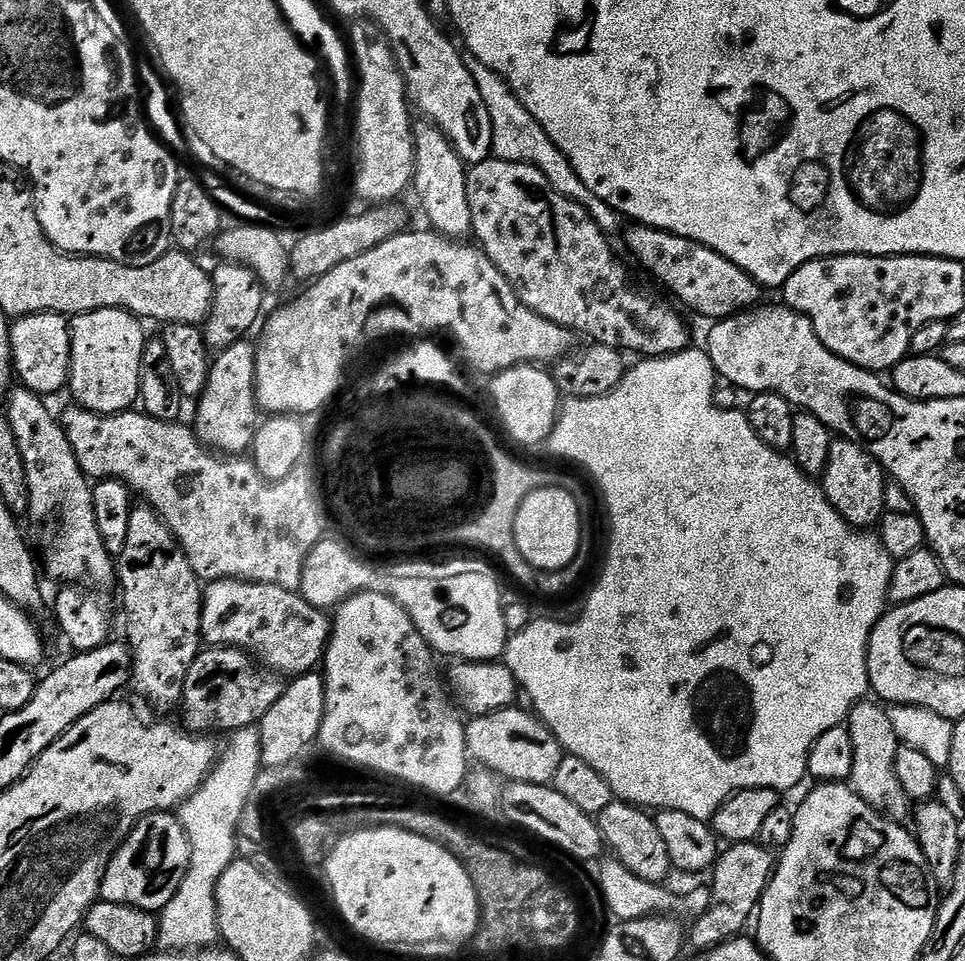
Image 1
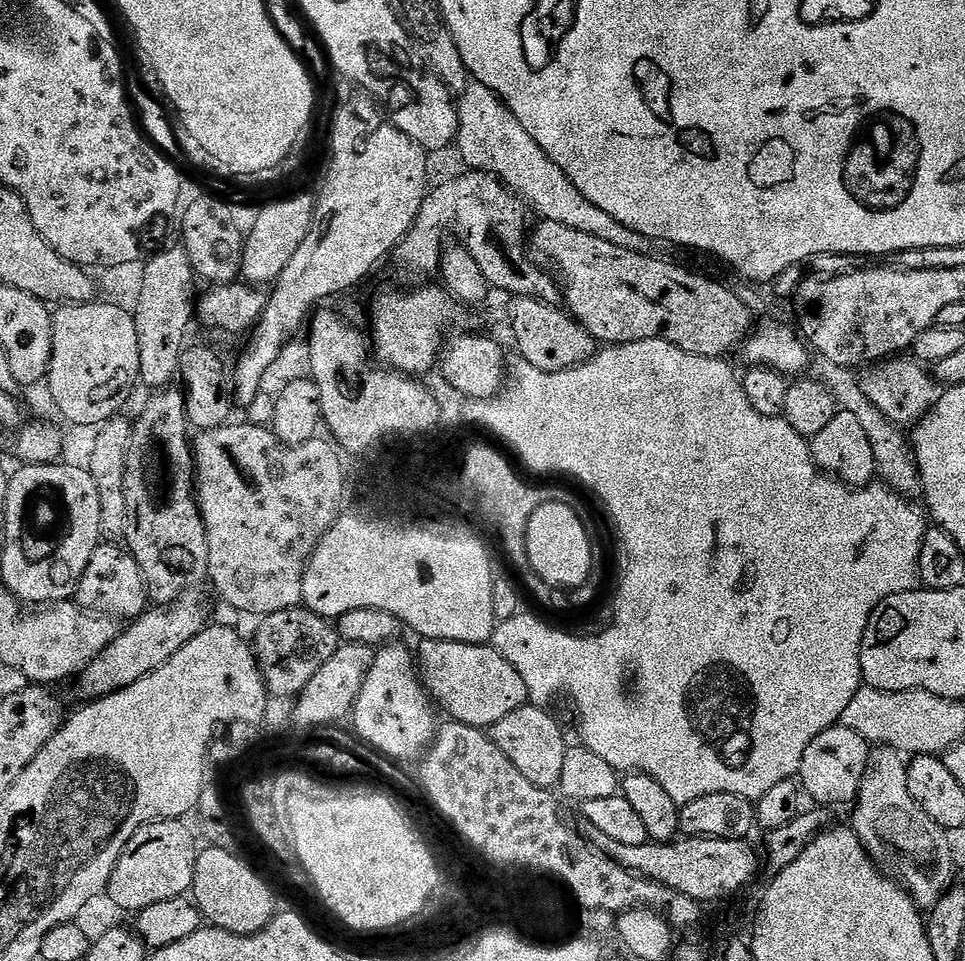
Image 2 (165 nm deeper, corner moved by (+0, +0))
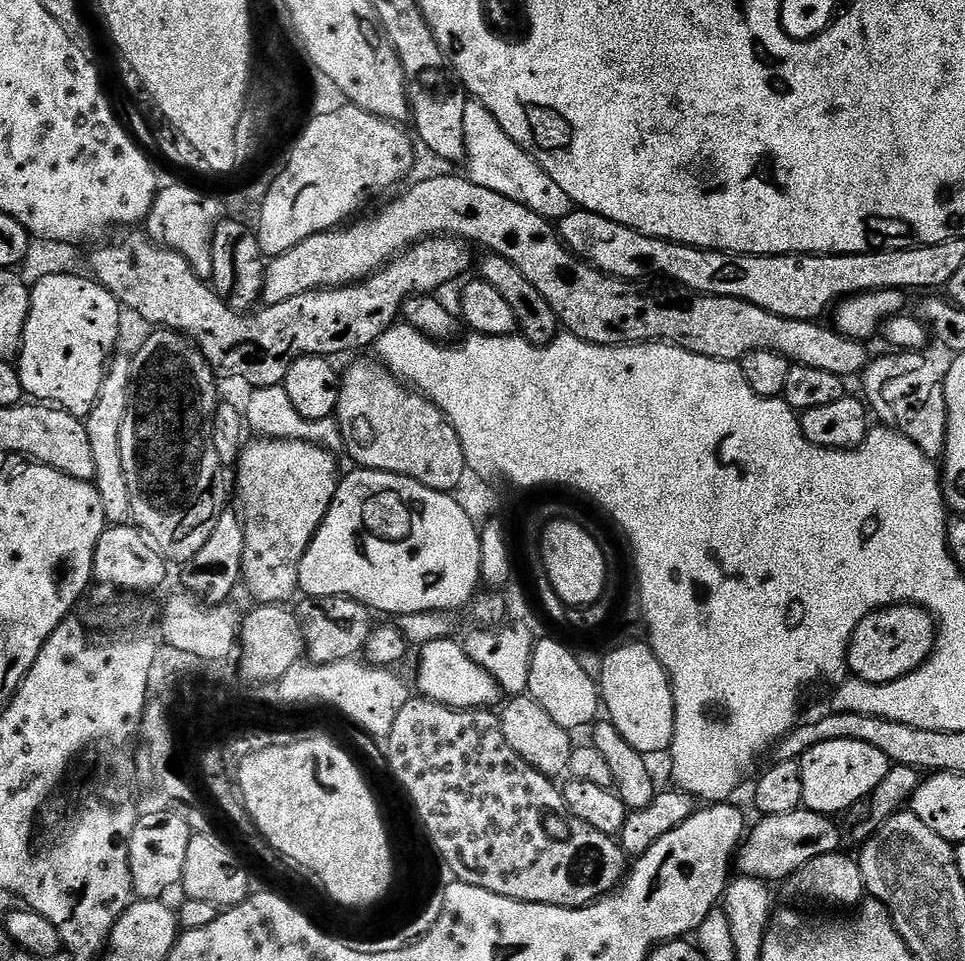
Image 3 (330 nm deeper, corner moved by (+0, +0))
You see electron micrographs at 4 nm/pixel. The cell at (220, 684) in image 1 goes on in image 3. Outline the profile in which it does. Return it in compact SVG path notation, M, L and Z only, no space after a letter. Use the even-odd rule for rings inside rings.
M313 596L301 601L298 619L304 632L306 656L311 663L342 662L363 653L374 627L372 609L349 596Z

